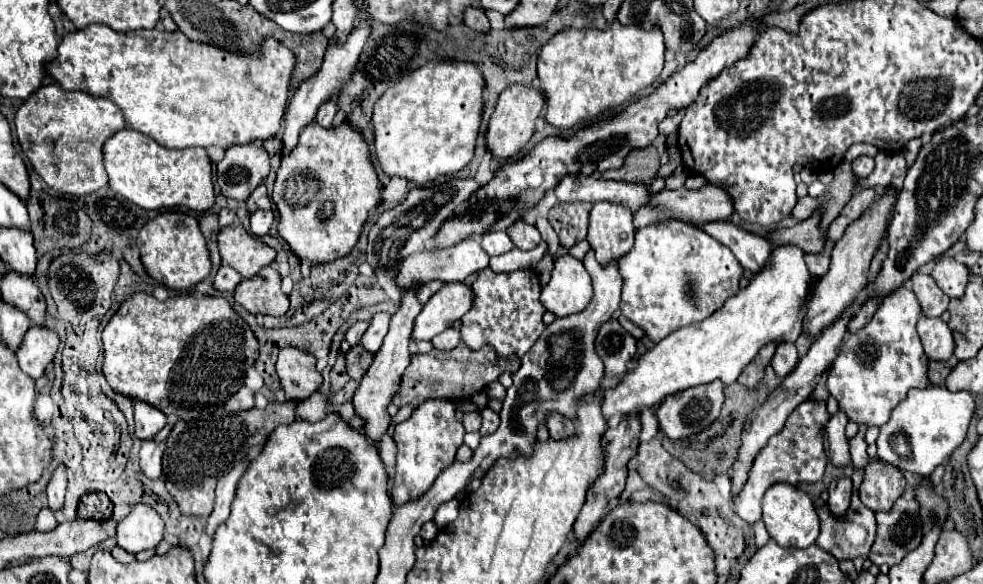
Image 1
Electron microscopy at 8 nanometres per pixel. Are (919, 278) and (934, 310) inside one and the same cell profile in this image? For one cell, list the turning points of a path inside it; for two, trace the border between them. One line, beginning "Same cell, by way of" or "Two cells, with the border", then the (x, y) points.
Same cell, by way of (928, 295)

